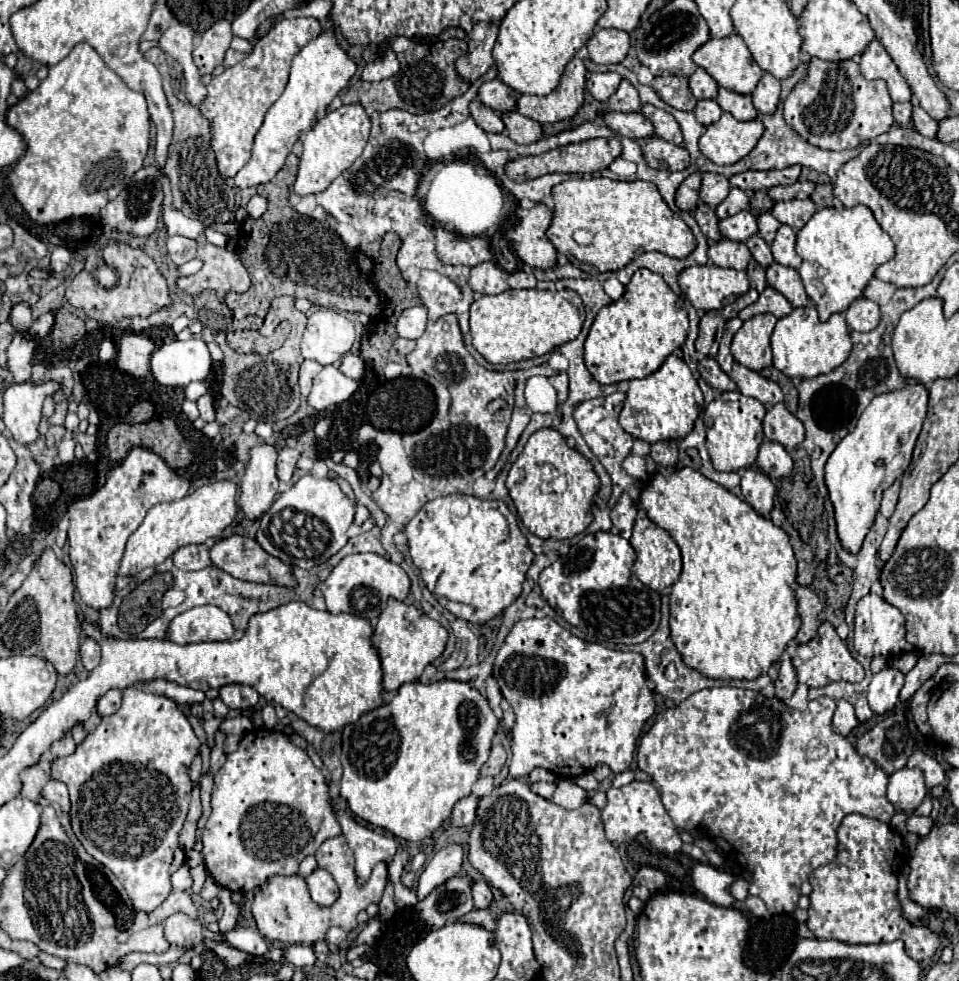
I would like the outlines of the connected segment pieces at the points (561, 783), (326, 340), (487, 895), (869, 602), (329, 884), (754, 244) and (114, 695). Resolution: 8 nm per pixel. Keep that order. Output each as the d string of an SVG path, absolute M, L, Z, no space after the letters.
M560 778L556 784L556 792L552 796L552 802L556 802L562 808L580 808L588 800L588 792L582 790L574 780Z
M320 308L308 318L302 334L302 356L328 366L350 352L352 342L354 324L342 312Z
M474 880L472 882L472 898L474 898L476 908L488 908L492 902L490 886L484 880Z
M866 594L858 606L856 606L856 618L854 618L854 648L866 656L868 660L874 656L896 656L902 652L912 652L914 646L906 642L904 638L904 616L898 612L898 608L886 604L878 594Z
M316 868L310 876L306 876L306 884L310 888L312 900L320 906L330 906L338 898L338 886L334 878L322 868Z
M754 234L754 236L750 236L746 242L744 242L748 248L750 248L750 252L752 252L752 256L754 256L754 260L760 264L760 266L770 266L772 262L774 262L774 258L772 258L772 252L770 252L770 246L758 236L758 234Z
M108 690L106 694L102 694L98 698L98 704L96 704L96 712L100 716L110 716L114 714L118 708L120 708L120 702L122 702L122 690Z

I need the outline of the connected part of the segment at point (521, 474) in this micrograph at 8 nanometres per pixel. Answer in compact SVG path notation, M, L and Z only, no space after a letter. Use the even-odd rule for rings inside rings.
M542 428L528 438L524 450L512 464L506 478L506 488L522 524L534 536L544 540L564 540L582 534L592 522L592 504L600 488L600 480L590 462L574 448L568 448L558 430Z

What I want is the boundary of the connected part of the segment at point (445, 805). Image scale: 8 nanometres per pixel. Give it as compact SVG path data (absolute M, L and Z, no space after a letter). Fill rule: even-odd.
M418 680L402 684L390 702L362 714L354 724L342 730L342 780L340 796L348 800L350 810L394 836L410 842L420 842L432 836L444 820L450 818L454 804L470 794L480 766L488 760L492 738L498 728L498 718L492 712L488 698L482 696L470 682L438 680L422 684Z

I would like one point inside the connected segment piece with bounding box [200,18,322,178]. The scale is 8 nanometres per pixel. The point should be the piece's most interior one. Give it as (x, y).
(237, 99)

